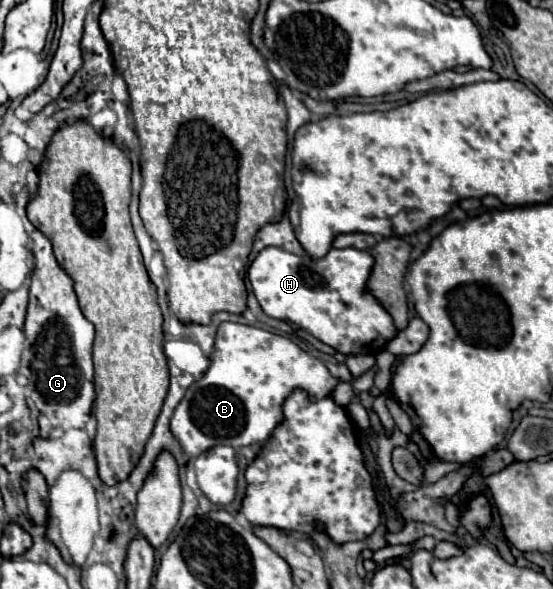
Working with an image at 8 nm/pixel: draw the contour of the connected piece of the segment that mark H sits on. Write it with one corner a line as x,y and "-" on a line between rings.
267,246
251,262
247,278
267,316
291,320
345,356
377,354
397,336
397,328
389,312
367,292
371,268
373,256
367,250
331,248
327,256
317,260
307,254
295,256
283,248

